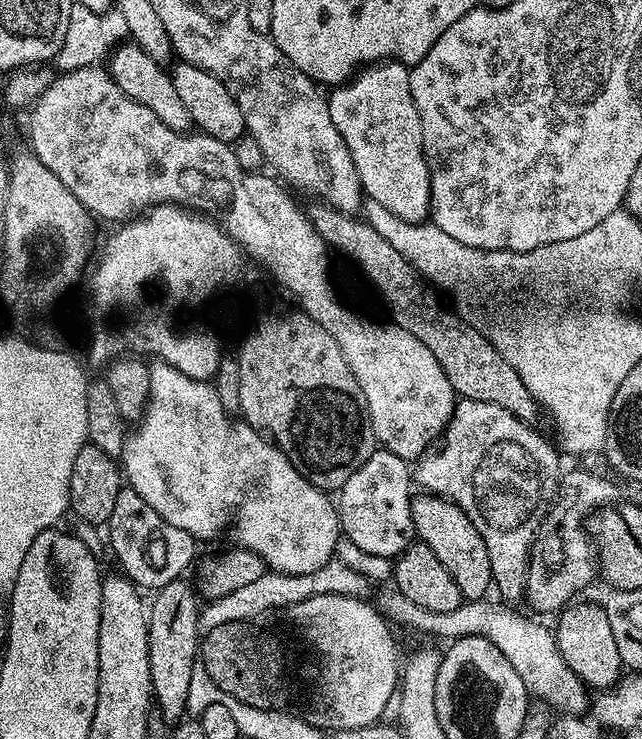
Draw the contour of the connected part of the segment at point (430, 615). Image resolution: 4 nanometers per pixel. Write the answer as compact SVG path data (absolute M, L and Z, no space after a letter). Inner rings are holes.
M389 590L381 596L380 608L391 623L406 624L420 632L446 638L445 640L474 636L486 638L510 662L531 697L566 708L564 710L568 712L583 711L586 704L586 685L561 658L553 631L522 614L512 612L503 603L500 605L490 601L486 598L467 600L452 611L438 612L426 610L425 607L410 602L400 592Z

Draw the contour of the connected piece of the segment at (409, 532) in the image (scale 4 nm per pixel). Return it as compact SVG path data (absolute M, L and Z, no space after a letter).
M374 450L366 457L352 473L350 478L338 490L338 511L340 514L340 531L358 550L375 556L395 558L408 547L414 536L412 526L412 502L410 491L409 465L400 456L387 450Z

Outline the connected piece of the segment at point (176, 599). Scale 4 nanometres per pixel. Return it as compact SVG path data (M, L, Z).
M178 579L159 589L155 596L156 604L160 608L154 609L153 612L151 609L150 612L152 621L148 637L148 663L152 667L152 691L158 711L169 722L179 721L185 715L184 707L188 704L188 683L192 680L192 660L184 656L184 651L192 640L194 592L189 585L188 589L184 583L183 579Z

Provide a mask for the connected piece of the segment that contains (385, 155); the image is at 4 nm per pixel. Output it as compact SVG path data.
M377 62L365 67L347 84L333 87L332 96L329 95L327 101L330 118L334 118L334 126L338 126L338 134L342 134L350 150L350 158L354 158L363 195L367 199L378 202L378 206L386 206L390 214L406 222L423 224L430 216L432 195L428 163L424 158L424 148L420 144L422 142L420 115L410 94L408 74L409 69L399 62Z

